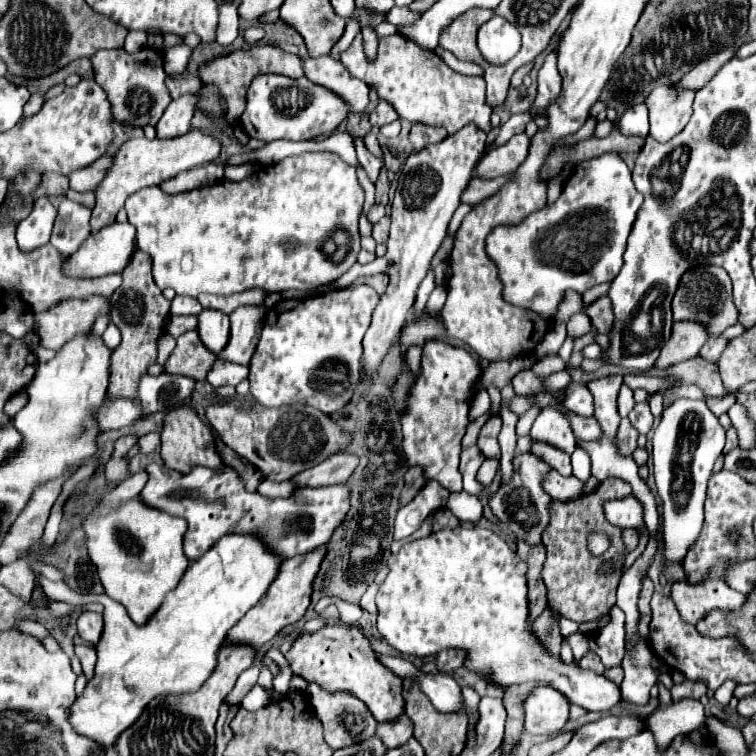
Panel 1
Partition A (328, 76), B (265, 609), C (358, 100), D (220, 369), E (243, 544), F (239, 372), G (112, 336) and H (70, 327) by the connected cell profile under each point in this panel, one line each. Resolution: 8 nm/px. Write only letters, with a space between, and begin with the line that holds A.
A C
B
D F
E
G
H

